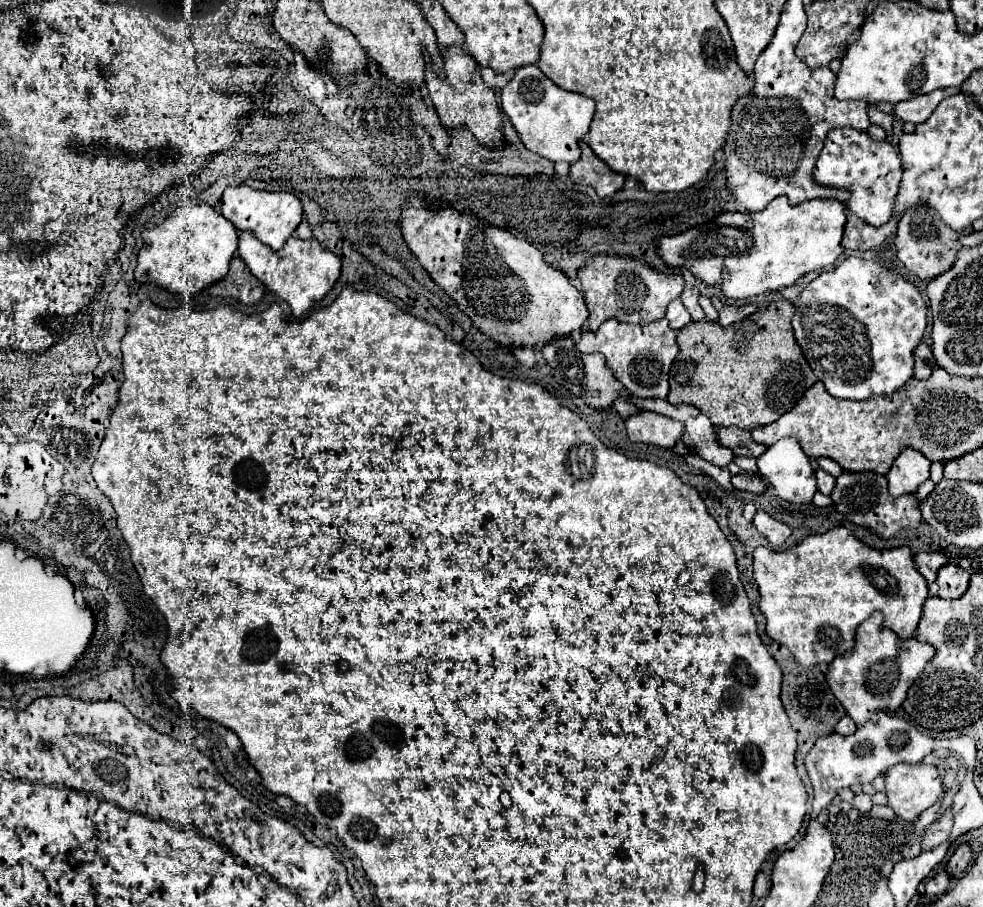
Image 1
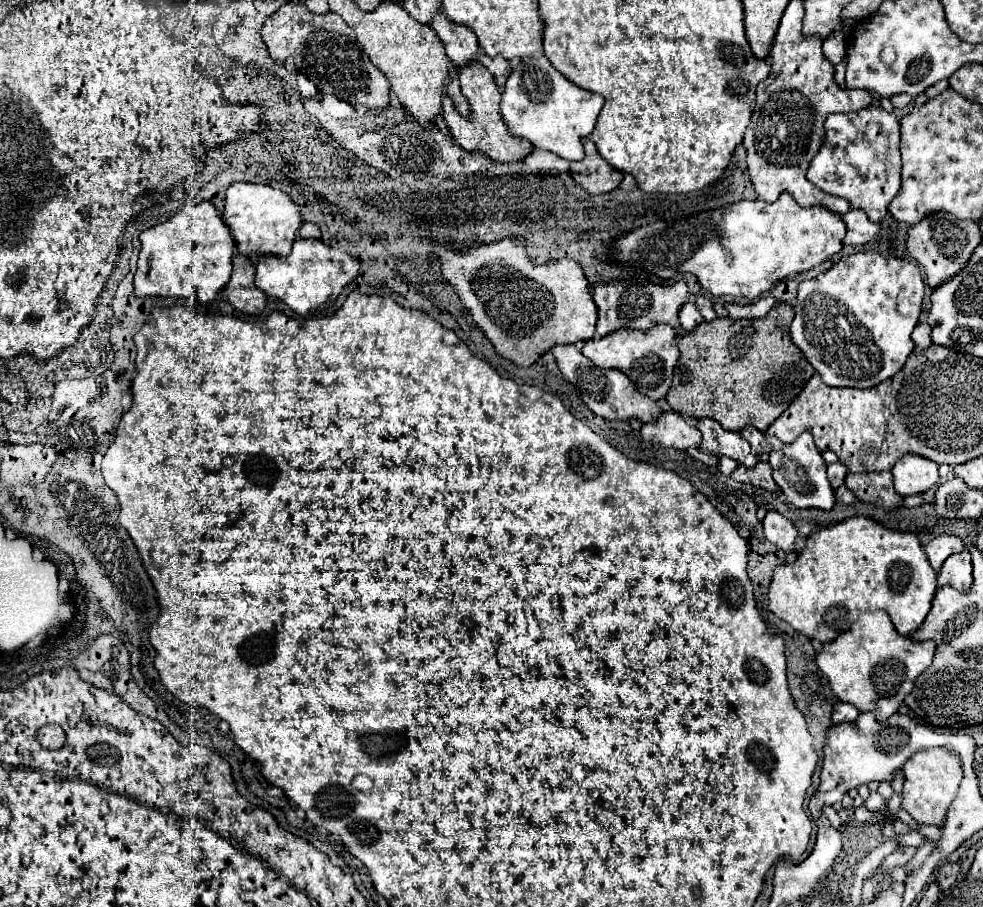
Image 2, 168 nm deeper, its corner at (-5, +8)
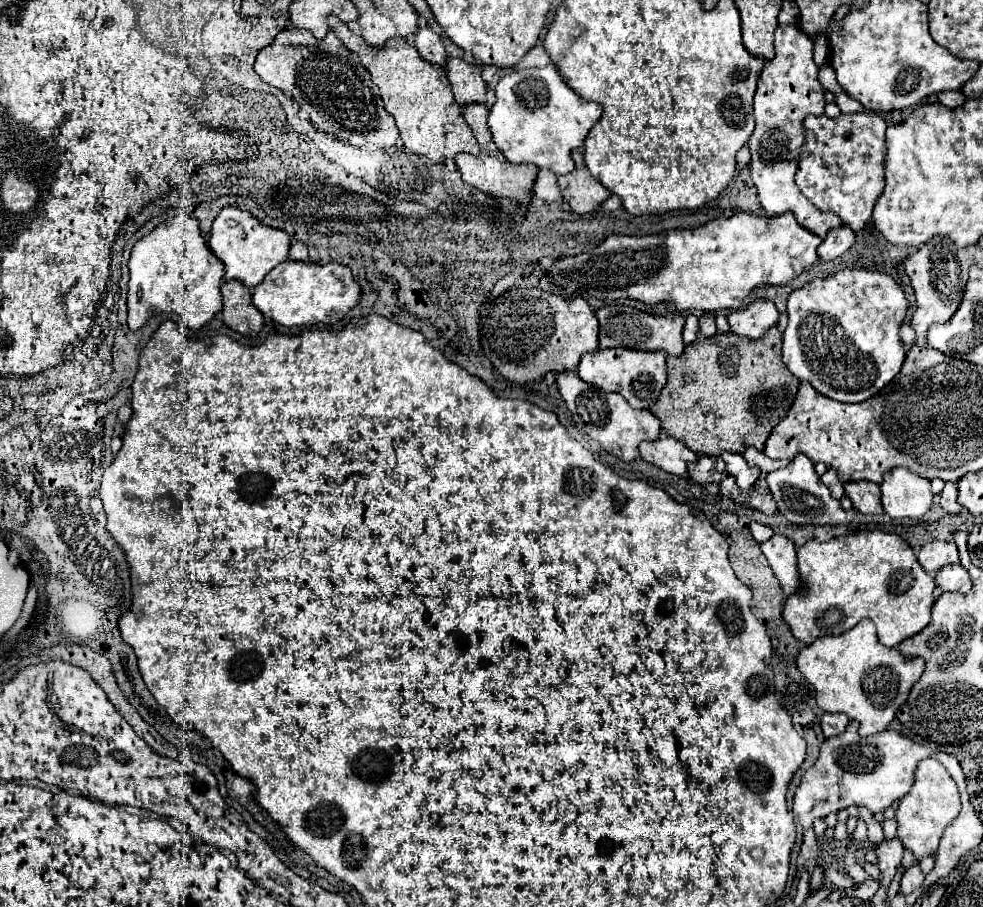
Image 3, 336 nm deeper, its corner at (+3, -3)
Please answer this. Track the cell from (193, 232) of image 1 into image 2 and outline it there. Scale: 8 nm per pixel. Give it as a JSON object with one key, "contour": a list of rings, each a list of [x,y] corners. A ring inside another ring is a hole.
{"contour":[[[211,201],[185,207],[165,223],[145,229],[139,239],[141,251],[133,277],[133,293],[137,297],[185,297],[205,305],[229,283],[235,241]]]}

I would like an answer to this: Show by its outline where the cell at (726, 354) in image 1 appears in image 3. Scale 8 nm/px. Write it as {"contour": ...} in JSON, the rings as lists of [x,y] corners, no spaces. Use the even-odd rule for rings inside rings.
{"contour":[[[777,326],[769,328],[767,334],[757,340],[733,332],[697,338],[693,344],[685,346],[681,356],[669,356],[667,368],[667,384],[651,412],[661,420],[661,428],[669,436],[683,440],[693,452],[703,452],[707,456],[719,456],[725,450],[743,454],[745,446],[763,450],[769,432],[787,416],[799,388],[799,378],[793,376],[781,360],[781,332]]]}

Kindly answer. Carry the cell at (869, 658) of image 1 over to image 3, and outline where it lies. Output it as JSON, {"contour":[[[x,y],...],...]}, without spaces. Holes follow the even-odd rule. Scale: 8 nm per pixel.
{"contour":[[[861,620],[849,632],[825,636],[803,648],[797,656],[797,668],[815,686],[817,704],[825,712],[843,712],[857,720],[861,736],[887,730],[897,708],[907,700],[911,686],[925,670],[923,658],[905,660],[899,650],[887,648],[877,640],[871,620]],[[885,670],[889,670],[885,674]]]}

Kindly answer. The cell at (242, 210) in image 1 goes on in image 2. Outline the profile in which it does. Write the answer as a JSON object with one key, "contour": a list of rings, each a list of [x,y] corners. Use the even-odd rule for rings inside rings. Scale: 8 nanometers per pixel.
{"contour":[[[233,183],[227,189],[223,221],[229,227],[237,253],[257,261],[259,257],[287,257],[291,253],[291,245],[297,239],[297,231],[301,227],[299,207],[279,189],[269,185],[253,185],[253,183]]]}

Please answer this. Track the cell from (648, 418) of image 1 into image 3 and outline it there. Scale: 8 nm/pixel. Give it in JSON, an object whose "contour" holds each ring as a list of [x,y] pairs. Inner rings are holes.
{"contour":[[[671,436],[641,442],[639,452],[647,462],[677,476],[687,476],[687,462],[697,462],[697,454],[689,450],[685,442]]]}

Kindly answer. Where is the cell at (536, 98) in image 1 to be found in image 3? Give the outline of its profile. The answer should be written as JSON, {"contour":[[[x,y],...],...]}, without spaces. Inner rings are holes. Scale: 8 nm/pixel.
{"contour":[[[549,64],[545,68],[515,70],[515,72],[503,76],[495,88],[495,94],[497,94],[497,100],[489,112],[489,130],[491,130],[493,140],[495,140],[497,148],[501,150],[501,154],[513,164],[529,162],[539,168],[549,168],[555,174],[573,172],[575,162],[571,158],[571,150],[583,146],[587,132],[601,118],[603,108],[597,102],[583,100],[571,88],[567,88],[567,84],[559,76],[559,72],[555,72],[553,64]]]}

